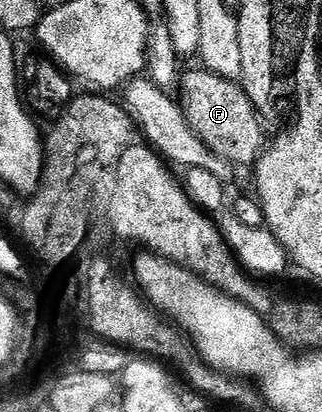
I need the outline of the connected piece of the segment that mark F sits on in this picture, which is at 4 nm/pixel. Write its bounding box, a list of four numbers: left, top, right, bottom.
[181,69,265,165]

